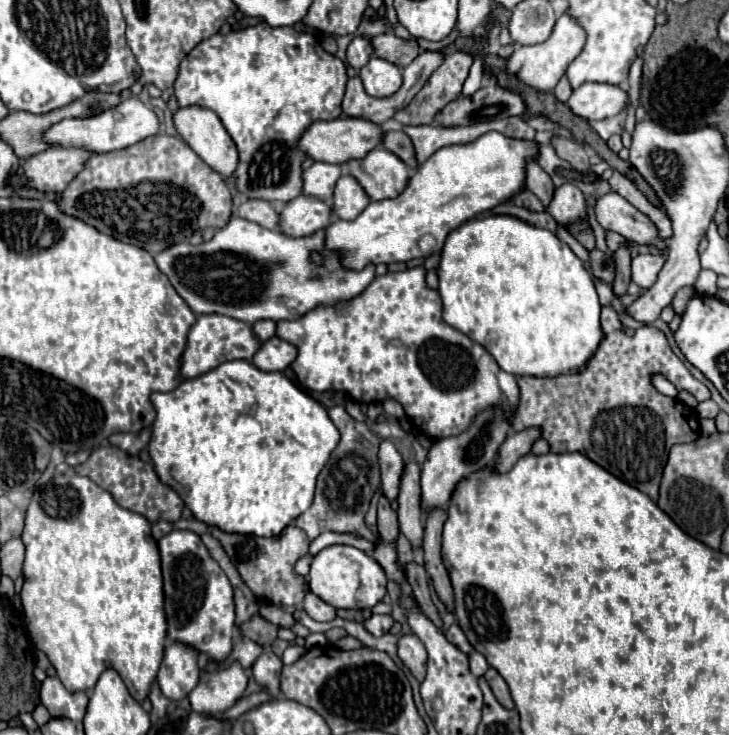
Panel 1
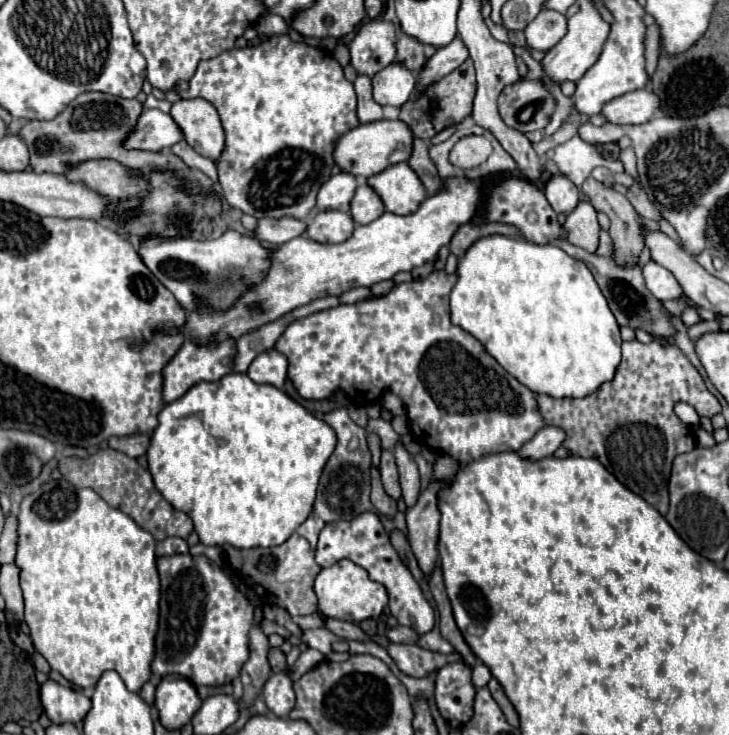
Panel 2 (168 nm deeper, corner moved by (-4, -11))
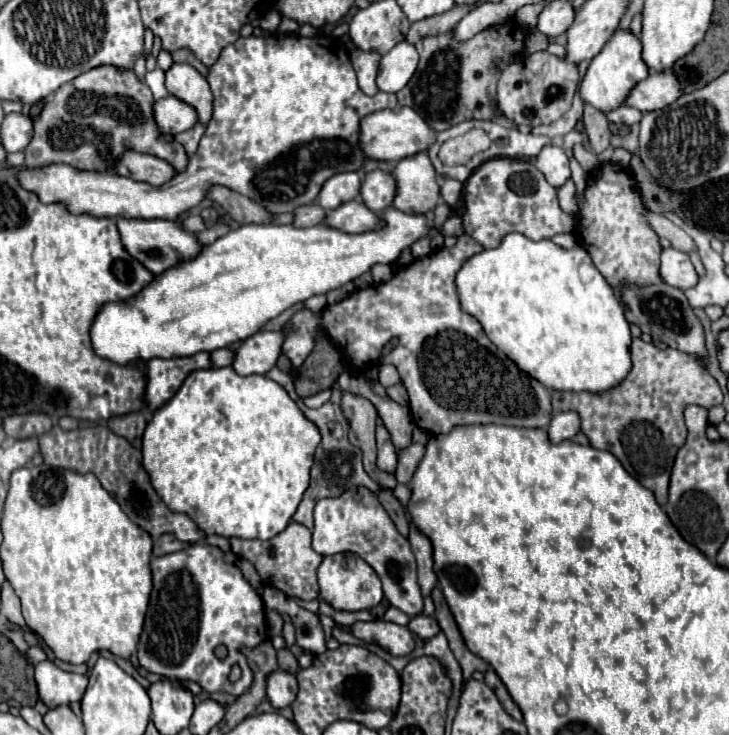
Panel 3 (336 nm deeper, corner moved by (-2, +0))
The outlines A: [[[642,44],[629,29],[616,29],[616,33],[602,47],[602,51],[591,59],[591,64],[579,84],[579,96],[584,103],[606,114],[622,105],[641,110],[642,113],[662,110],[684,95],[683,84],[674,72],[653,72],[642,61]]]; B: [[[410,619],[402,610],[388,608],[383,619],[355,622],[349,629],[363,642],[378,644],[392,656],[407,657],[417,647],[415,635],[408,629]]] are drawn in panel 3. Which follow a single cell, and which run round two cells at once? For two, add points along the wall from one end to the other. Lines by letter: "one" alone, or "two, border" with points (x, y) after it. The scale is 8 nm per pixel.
A: two, border (650, 72), (629, 92), (625, 98), (625, 104)
B: two, border (383, 620), (393, 621), (407, 627)

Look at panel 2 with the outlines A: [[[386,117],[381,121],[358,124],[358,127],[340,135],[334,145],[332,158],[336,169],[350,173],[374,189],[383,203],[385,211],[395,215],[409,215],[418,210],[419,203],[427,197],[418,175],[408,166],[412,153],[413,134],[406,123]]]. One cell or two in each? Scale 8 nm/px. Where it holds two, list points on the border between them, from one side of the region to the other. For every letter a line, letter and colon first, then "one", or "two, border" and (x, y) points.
A: two, border (406, 162), (396, 162), (364, 179)

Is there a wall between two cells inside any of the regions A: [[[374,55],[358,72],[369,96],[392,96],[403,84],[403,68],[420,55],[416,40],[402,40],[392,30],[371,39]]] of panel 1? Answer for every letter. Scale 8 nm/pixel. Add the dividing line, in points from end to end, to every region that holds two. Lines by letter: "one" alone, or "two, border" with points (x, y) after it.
A: two, border (374, 55), (387, 59), (402, 68)

